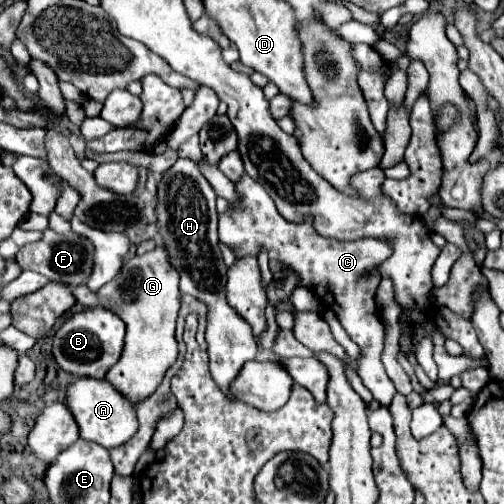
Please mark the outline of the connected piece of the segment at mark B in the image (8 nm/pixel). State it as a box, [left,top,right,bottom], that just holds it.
[53,308,125,378]

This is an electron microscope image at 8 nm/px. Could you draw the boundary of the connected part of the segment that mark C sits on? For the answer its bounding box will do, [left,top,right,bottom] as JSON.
[219,174,395,408]

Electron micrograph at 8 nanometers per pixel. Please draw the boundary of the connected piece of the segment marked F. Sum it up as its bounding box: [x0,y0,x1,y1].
[17,228,93,288]

